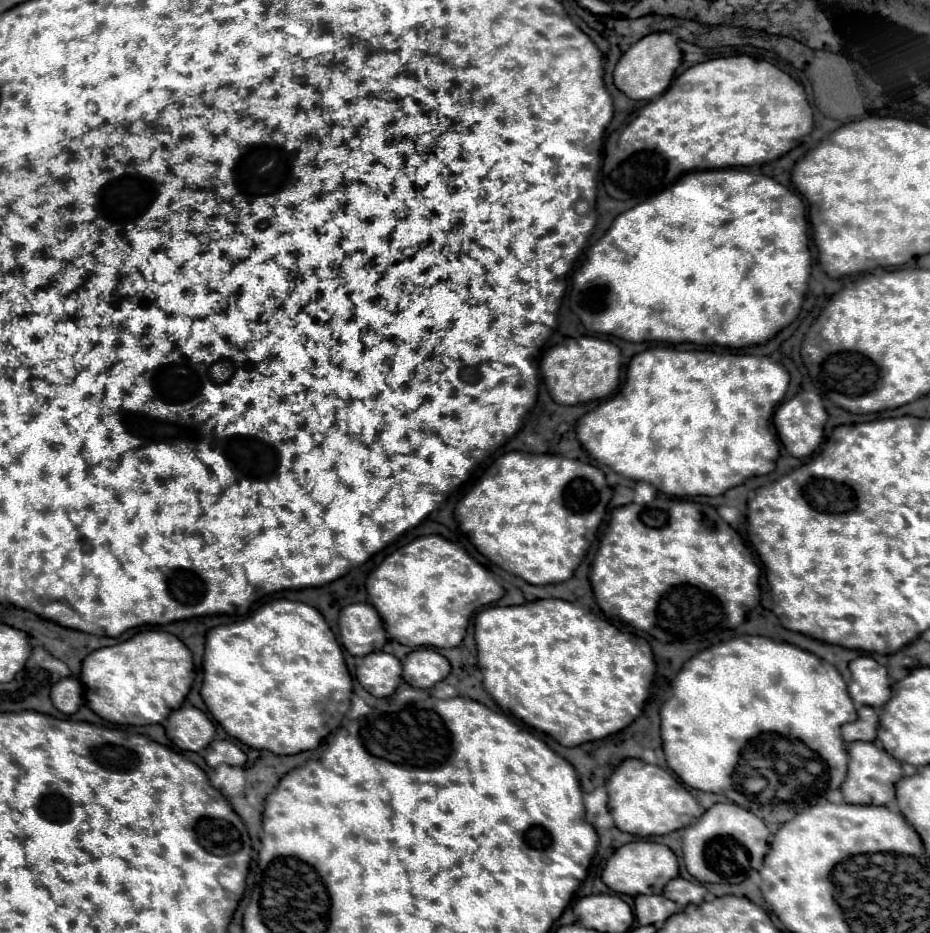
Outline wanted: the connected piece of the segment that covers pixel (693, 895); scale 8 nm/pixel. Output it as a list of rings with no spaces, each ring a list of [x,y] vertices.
[[[675,878],[665,886],[663,896],[671,898],[679,906],[701,904],[705,900],[705,896],[707,896],[707,888],[703,884],[699,884],[699,882],[689,882],[689,880],[683,880],[683,878]]]

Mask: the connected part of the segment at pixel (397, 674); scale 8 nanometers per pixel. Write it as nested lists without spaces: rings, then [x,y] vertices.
[[[387,652],[367,654],[357,666],[357,680],[369,694],[387,698],[401,682],[401,662]]]

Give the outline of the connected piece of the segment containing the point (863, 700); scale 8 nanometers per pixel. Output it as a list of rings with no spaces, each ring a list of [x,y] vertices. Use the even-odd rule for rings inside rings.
[[[859,656],[849,662],[851,682],[849,696],[857,706],[879,708],[891,698],[891,680],[887,668],[877,664],[871,656]]]

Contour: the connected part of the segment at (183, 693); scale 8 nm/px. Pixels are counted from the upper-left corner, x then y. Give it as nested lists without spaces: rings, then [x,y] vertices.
[[[143,630],[121,644],[91,652],[83,660],[81,682],[85,686],[87,706],[101,718],[125,726],[159,724],[185,702],[193,684],[193,656],[191,650],[177,636],[161,630]]]

